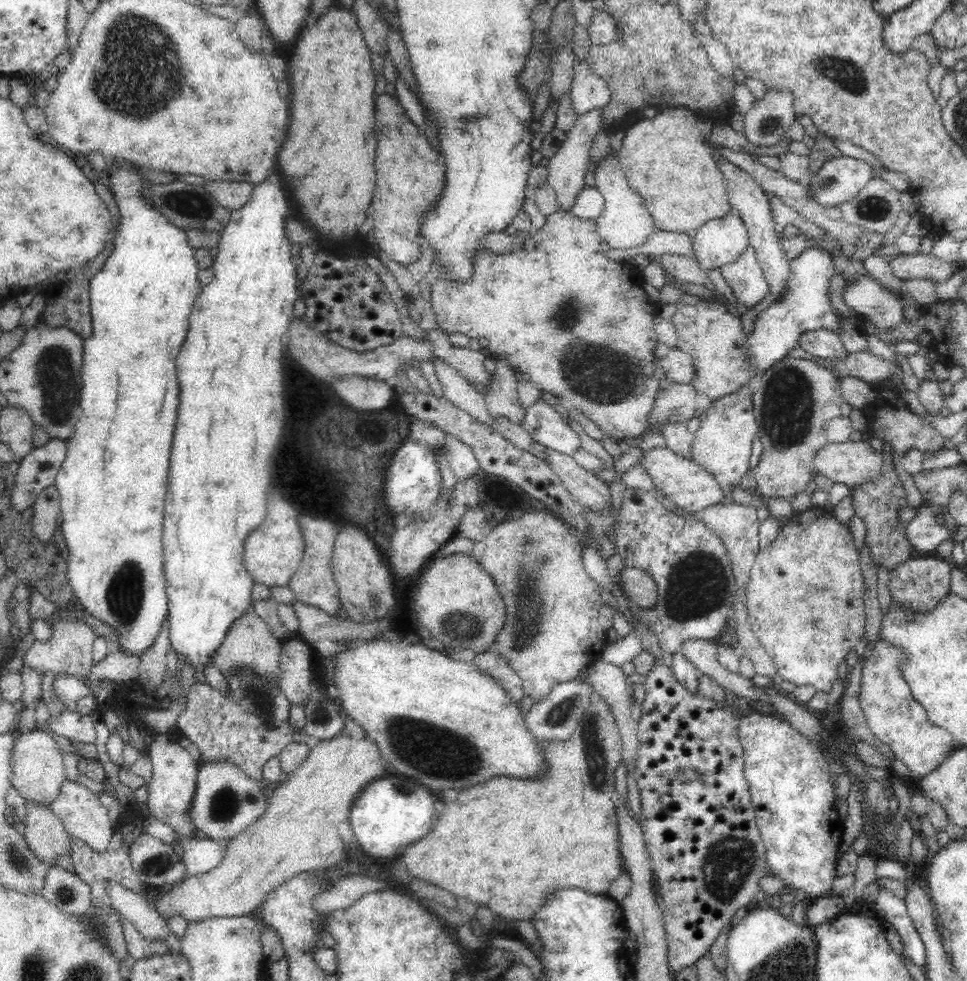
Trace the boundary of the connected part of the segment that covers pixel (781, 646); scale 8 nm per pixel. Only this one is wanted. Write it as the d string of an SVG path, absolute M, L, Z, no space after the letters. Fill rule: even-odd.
M815 506L785 519L778 536L776 536L776 540L762 548L756 556L745 595L747 597L746 606L751 629L767 655L776 665L777 680L788 680L788 682L793 682L796 685L814 685L816 690L830 692L835 680L838 678L838 665L846 660L846 654L850 650L855 649L855 646L864 634L864 619L866 618L864 614L864 599L862 598L864 596L864 582L862 581L859 558L855 551L855 540L850 532L849 525L839 522L836 516L827 508Z

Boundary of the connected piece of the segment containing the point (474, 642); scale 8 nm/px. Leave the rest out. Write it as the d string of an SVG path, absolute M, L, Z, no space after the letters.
M454 554L433 560L416 582L414 610L424 634L444 640L453 653L470 648L474 654L490 649L506 622L506 607L492 576L472 554Z

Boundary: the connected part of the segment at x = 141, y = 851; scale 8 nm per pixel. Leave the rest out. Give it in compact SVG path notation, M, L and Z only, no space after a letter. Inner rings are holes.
M143 832L127 849L134 873L146 885L177 884L186 874L186 865L172 846Z

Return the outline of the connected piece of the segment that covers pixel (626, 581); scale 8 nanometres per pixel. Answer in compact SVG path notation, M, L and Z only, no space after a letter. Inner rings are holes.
M625 567L620 571L621 586L628 598L642 609L652 608L657 601L657 586L655 580L644 570Z

